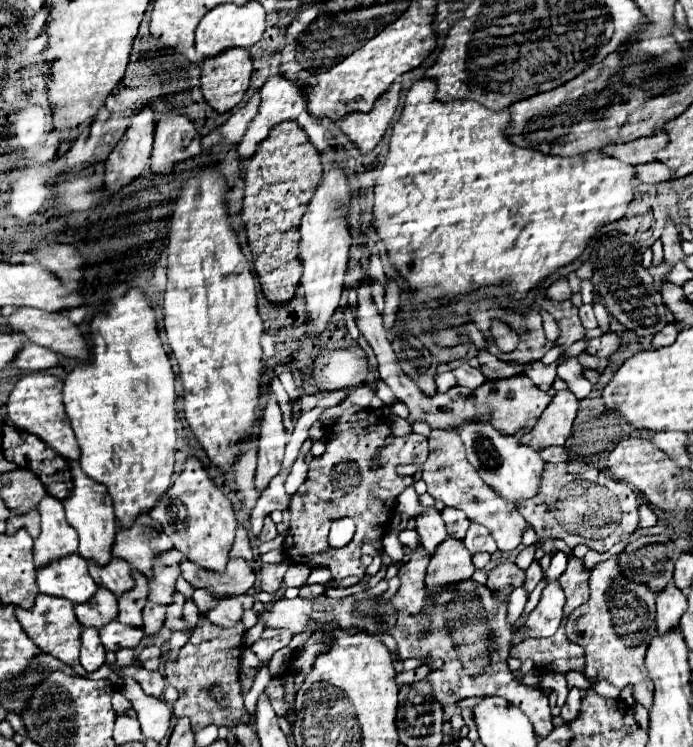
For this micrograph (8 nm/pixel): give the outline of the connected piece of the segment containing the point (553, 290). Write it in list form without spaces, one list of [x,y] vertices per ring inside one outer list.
[[[558,278],[556,282],[552,282],[552,284],[548,286],[546,294],[548,294],[548,298],[552,298],[552,300],[568,300],[568,298],[572,296],[572,290],[570,290],[566,278]]]

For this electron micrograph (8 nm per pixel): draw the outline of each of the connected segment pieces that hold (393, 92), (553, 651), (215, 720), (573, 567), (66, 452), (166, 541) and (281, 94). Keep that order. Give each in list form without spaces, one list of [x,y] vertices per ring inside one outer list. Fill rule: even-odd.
[[[392,84],[390,90],[386,90],[376,102],[370,112],[352,112],[340,118],[336,124],[338,128],[366,154],[370,152],[380,138],[384,136],[388,124],[394,118],[394,112],[398,108],[400,100],[400,84]]]
[[[564,620],[560,624],[558,636],[524,640],[520,648],[522,648],[522,654],[518,654],[518,648],[514,646],[512,656],[520,658],[520,660],[532,658],[536,668],[550,668],[550,670],[540,670],[540,672],[568,672],[568,670],[582,672],[584,670],[584,650],[578,648],[576,644],[568,642],[568,638],[564,634]]]
[[[200,620],[198,628],[194,630],[194,640],[190,640],[188,644],[184,644],[178,652],[178,658],[172,660],[170,654],[172,650],[164,650],[162,658],[166,660],[164,670],[166,670],[166,678],[168,682],[180,692],[178,700],[174,702],[174,714],[178,718],[188,716],[192,730],[200,730],[208,724],[216,724],[216,726],[236,726],[240,722],[240,718],[244,716],[244,700],[240,696],[240,684],[238,680],[230,680],[230,672],[236,672],[236,662],[230,662],[230,656],[234,656],[236,652],[240,652],[240,646],[230,648],[232,640],[230,638],[242,638],[244,634],[244,622],[240,620],[236,626],[232,628],[222,628],[216,626],[208,620]],[[196,638],[226,638],[226,642],[218,642],[214,646],[200,646]],[[218,646],[228,646],[228,648],[218,648]]]
[[[570,558],[566,572],[560,576],[558,582],[566,594],[564,604],[564,620],[566,620],[574,608],[578,608],[588,600],[588,572],[582,568],[582,560]]]
[[[48,372],[24,374],[16,382],[14,390],[10,392],[6,410],[8,410],[10,422],[16,428],[36,434],[40,440],[44,440],[48,446],[52,446],[52,450],[58,452],[62,458],[78,460],[80,448],[78,448],[78,442],[74,438],[74,432],[70,428],[70,422],[66,418],[64,404],[62,404],[62,380],[58,380],[56,376],[52,376]]]
[[[144,512],[134,520],[130,528],[118,526],[112,554],[124,558],[132,568],[148,576],[152,574],[152,556],[170,548],[172,542],[168,534],[164,534],[162,526]]]
[[[280,72],[272,74],[264,82],[264,86],[260,88],[260,94],[262,94],[260,112],[250,122],[248,132],[238,144],[238,154],[242,160],[248,158],[252,152],[256,152],[258,144],[268,136],[272,126],[284,120],[296,120],[298,114],[304,112],[308,106],[304,88],[298,86],[296,80],[284,78]]]

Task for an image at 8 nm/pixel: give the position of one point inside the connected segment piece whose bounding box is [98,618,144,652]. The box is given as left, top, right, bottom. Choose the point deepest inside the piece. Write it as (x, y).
(115, 635)

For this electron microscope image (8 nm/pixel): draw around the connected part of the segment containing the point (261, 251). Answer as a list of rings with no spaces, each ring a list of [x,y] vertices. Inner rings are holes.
[[[288,228],[282,232],[278,230],[272,234],[264,234],[264,236],[258,236],[250,244],[252,256],[254,256],[254,268],[258,272],[262,292],[270,302],[278,302],[278,304],[288,302],[296,292],[296,284],[302,276],[302,266],[300,266],[300,258],[298,258],[298,244],[300,244],[298,228]]]

